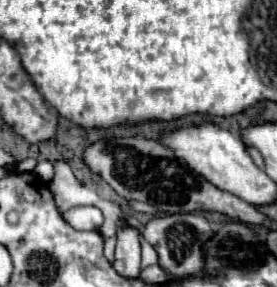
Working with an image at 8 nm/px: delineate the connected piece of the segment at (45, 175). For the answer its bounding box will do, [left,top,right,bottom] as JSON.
[32,161,54,183]

